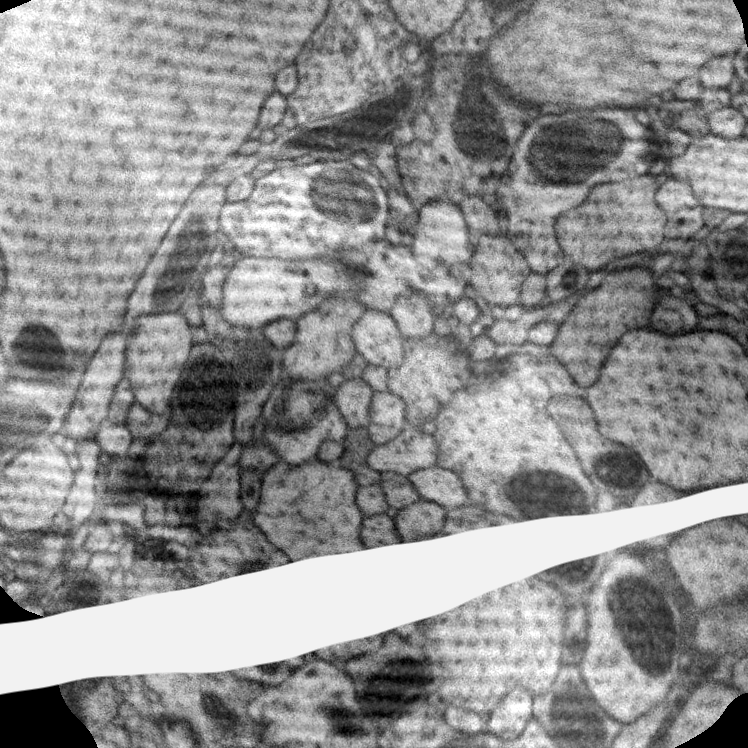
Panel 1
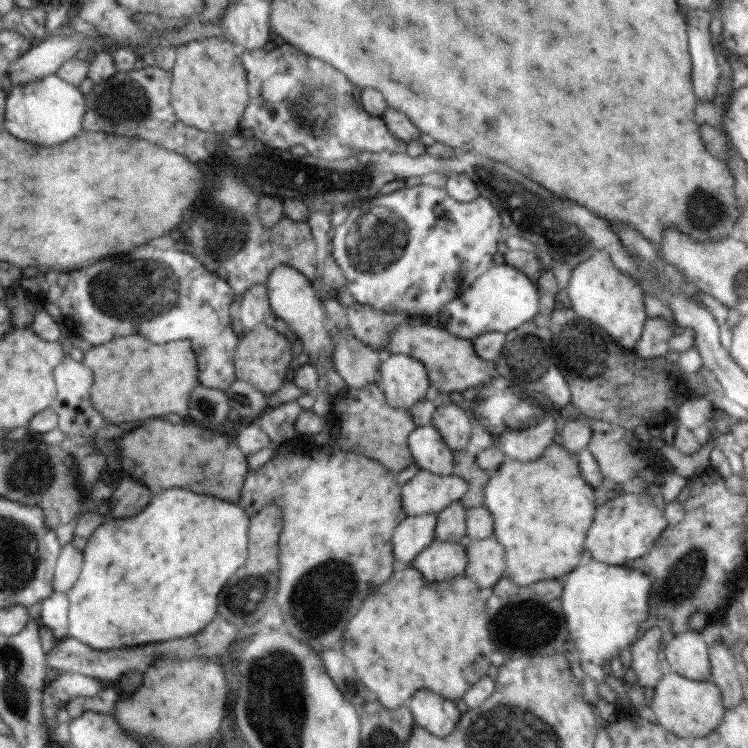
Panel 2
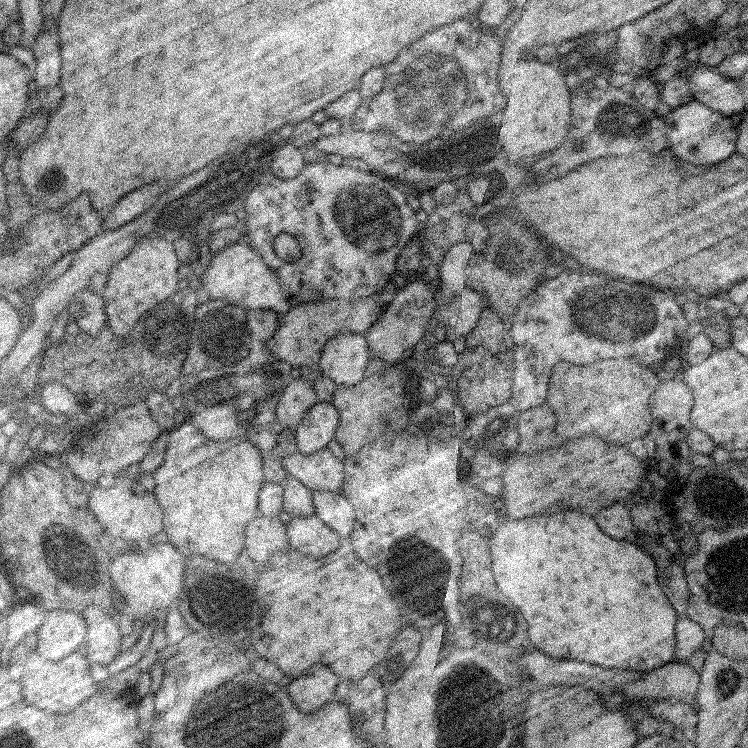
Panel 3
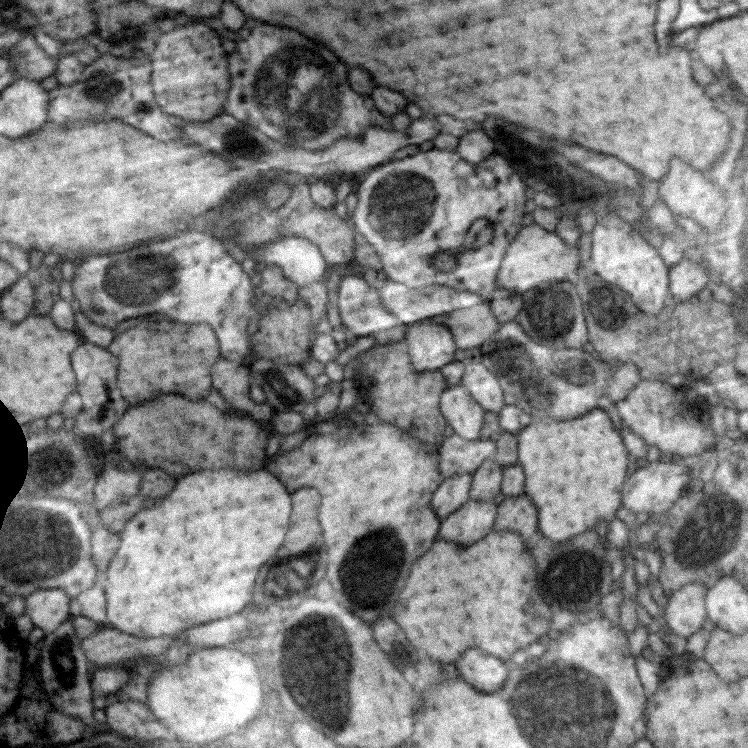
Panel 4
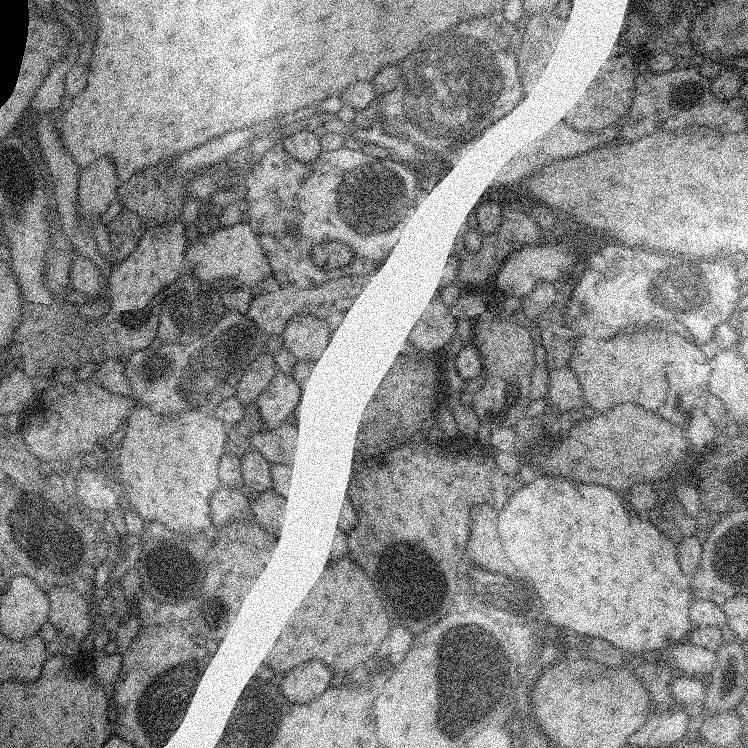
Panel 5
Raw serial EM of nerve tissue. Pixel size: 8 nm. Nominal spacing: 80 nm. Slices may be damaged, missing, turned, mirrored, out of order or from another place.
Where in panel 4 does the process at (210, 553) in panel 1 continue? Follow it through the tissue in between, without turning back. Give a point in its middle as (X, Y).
(655, 488)

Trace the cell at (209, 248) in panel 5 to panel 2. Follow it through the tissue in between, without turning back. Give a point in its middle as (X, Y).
(505, 298)

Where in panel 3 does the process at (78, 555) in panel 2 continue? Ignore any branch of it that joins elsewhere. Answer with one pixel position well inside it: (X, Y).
(671, 580)

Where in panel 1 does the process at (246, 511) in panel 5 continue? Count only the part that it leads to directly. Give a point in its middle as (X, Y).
(378, 536)

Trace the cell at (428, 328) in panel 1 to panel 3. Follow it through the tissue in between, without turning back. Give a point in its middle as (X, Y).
(402, 325)

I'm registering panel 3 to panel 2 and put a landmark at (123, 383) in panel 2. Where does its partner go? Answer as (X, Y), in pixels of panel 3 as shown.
(621, 405)

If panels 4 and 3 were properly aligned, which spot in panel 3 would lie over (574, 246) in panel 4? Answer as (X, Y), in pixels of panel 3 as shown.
(192, 267)

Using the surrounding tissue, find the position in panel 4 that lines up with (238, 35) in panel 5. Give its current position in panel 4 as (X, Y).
(511, 40)

